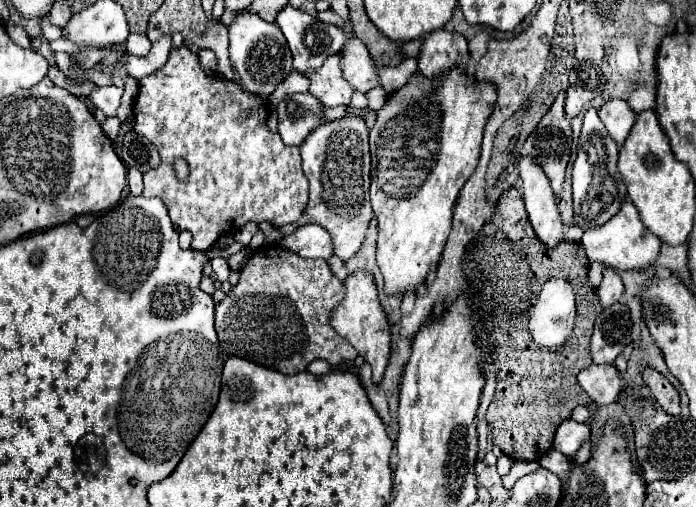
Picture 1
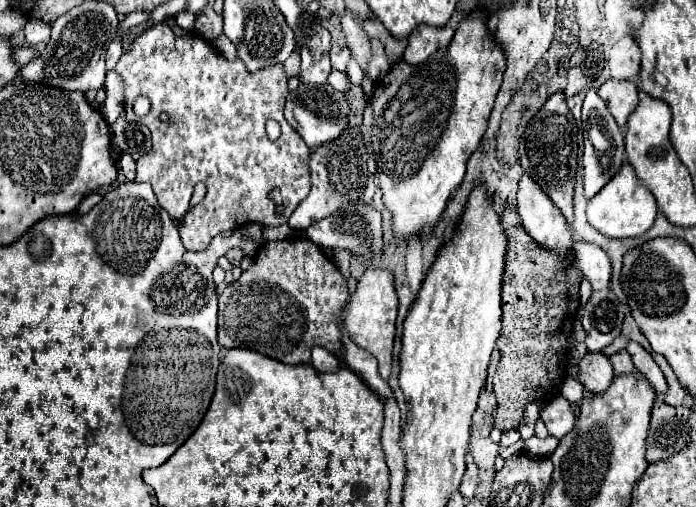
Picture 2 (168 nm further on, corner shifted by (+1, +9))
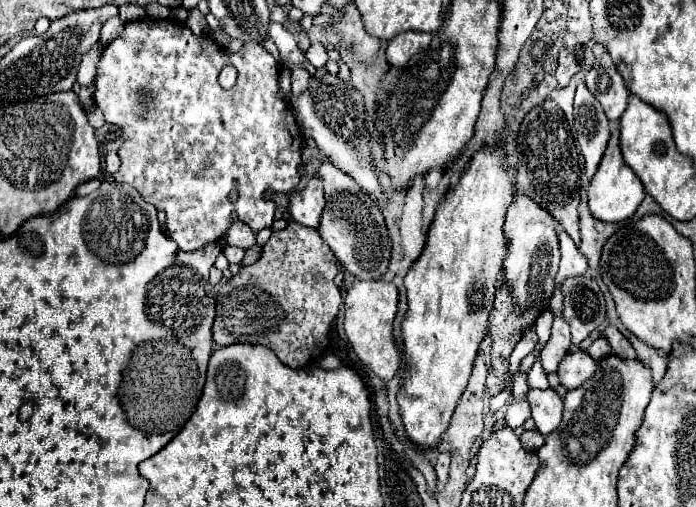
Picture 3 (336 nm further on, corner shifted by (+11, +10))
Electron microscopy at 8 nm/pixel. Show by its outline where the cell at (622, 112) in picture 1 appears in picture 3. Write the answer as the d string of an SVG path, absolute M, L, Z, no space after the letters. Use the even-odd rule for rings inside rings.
M615 66L597 68L585 76L585 84L595 94L595 98L601 102L607 118L611 122L619 120L627 108L629 90L627 90L621 74L617 72L617 68Z

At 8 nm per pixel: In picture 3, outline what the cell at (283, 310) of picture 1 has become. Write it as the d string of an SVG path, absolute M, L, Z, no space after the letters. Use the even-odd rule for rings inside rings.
M291 222L285 230L273 232L261 258L219 286L213 342L217 346L237 342L267 346L289 368L319 360L327 350L329 328L341 304L341 292L333 282L337 272L337 258L317 230Z

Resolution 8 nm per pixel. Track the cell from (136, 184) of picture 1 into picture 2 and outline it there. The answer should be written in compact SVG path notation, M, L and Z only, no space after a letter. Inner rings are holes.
M123 155L119 161L119 167L121 167L123 175L127 177L127 181L135 179L135 159L131 155Z

